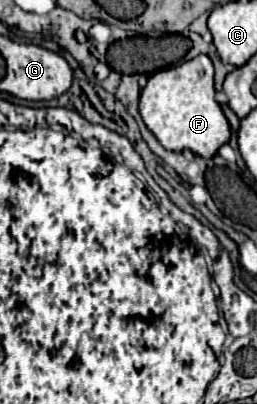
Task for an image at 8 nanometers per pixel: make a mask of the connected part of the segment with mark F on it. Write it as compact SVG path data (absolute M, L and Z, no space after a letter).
M205 54L151 74L139 96L139 112L145 126L167 150L191 150L211 158L231 136L229 122L215 100L213 64Z

